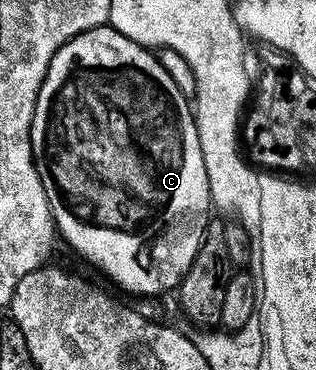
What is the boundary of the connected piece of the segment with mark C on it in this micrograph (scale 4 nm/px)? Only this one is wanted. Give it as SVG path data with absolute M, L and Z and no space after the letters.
M110 24L87 30L65 43L53 56L45 72L45 80L39 89L31 125L31 147L35 167L41 176L41 184L45 188L51 217L55 220L55 228L60 239L63 237L85 261L92 262L101 273L108 274L121 289L128 290L131 294L159 296L155 294L163 294L166 290L174 291L178 287L179 281L185 276L185 272L189 272L197 256L197 248L201 248L201 240L207 231L213 207L192 103L181 92L181 88L173 84L169 72L161 68L158 57L148 47L129 40Z

